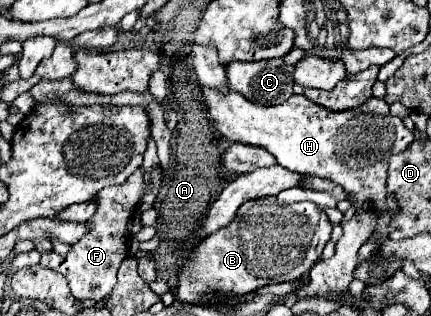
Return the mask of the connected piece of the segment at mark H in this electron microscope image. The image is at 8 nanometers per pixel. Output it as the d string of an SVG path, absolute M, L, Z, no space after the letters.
M201 88L201 94L207 110L211 112L215 130L225 140L265 148L275 156L279 166L291 172L333 180L349 192L349 200L353 200L357 208L361 208L365 200L371 200L379 212L375 234L387 238L387 226L397 212L395 196L387 194L387 154L403 152L415 136L405 128L401 118L389 112L389 104L385 100L371 98L355 110L331 112L327 108L319 108L301 94L293 94L279 106L253 104L235 90L221 92L215 88Z

